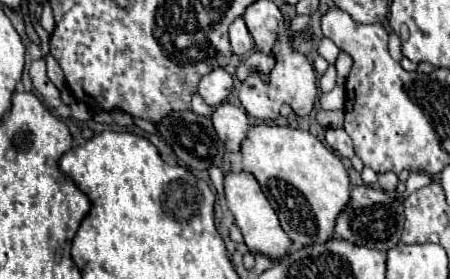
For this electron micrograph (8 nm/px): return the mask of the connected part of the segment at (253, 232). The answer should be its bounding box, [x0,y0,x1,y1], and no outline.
[225,172,291,258]

